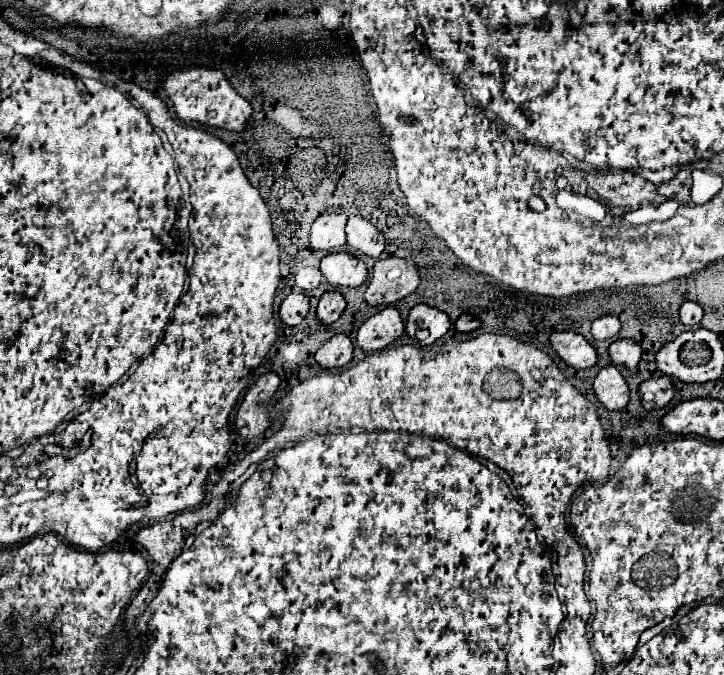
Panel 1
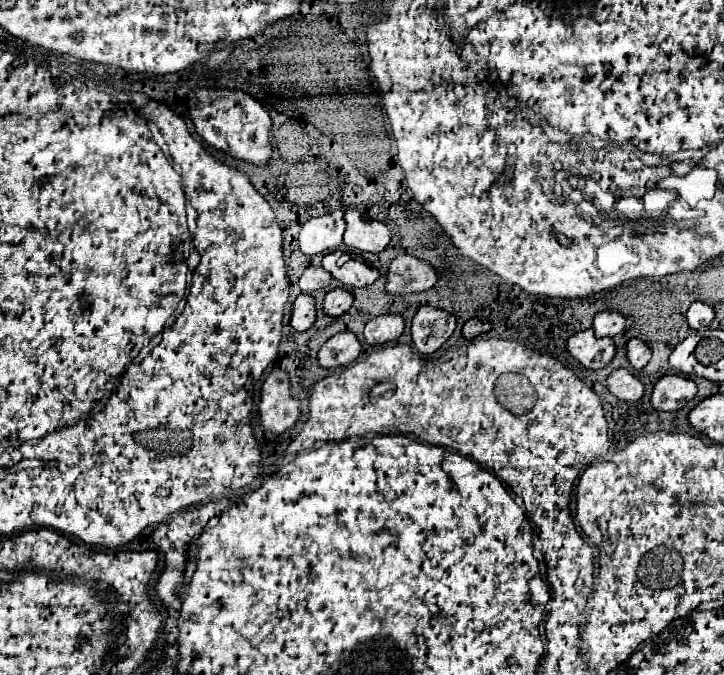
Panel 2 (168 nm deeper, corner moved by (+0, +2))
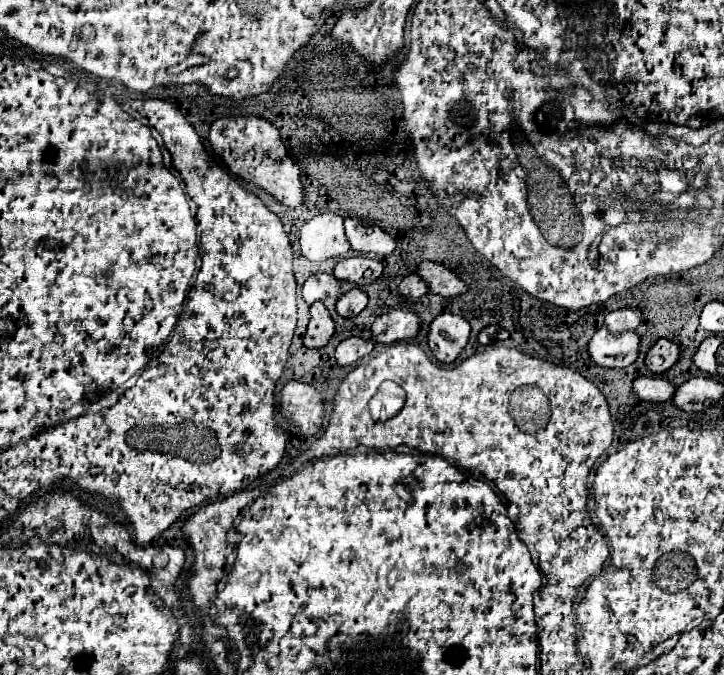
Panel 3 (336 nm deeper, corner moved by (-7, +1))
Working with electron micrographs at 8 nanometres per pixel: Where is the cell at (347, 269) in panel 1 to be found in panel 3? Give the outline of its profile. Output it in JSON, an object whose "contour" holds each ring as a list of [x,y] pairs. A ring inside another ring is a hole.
{"contour":[[[366,256],[344,258],[336,264],[336,270],[334,270],[334,276],[338,280],[346,280],[356,286],[372,284],[374,280],[380,278],[380,274],[382,274],[382,264],[378,260],[366,258]]]}

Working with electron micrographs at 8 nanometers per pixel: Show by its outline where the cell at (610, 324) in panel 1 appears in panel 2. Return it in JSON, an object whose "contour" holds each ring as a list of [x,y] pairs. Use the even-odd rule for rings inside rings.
{"contour":[[[601,311],[593,319],[593,331],[597,337],[613,337],[621,333],[625,327],[625,319],[615,311]]]}

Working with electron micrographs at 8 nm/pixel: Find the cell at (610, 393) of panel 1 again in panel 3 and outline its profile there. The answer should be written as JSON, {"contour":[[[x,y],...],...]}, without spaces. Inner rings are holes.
{"contour":[[[640,376],[634,380],[634,392],[638,398],[648,400],[648,402],[666,402],[674,396],[676,386],[664,378]]]}

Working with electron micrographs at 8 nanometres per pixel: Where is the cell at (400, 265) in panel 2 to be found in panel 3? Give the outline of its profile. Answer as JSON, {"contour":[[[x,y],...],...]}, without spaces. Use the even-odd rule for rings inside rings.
{"contour":[[[422,262],[416,270],[420,278],[424,278],[430,284],[432,294],[440,294],[444,298],[454,298],[460,294],[466,294],[466,284],[444,264],[438,262]]]}

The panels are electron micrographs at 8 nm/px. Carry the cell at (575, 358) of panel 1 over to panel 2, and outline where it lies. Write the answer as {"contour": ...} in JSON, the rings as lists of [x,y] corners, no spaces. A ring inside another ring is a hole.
{"contour":[[[593,329],[571,335],[567,341],[567,349],[585,369],[601,369],[615,355],[613,341],[609,337],[597,337]]]}

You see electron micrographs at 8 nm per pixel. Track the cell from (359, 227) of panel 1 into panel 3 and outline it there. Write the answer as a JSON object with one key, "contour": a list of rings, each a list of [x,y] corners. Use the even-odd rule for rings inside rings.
{"contour":[[[346,218],[344,220],[346,238],[352,246],[352,250],[360,254],[376,254],[376,256],[388,256],[396,248],[396,238],[384,232],[378,226],[370,226],[360,218]]]}

